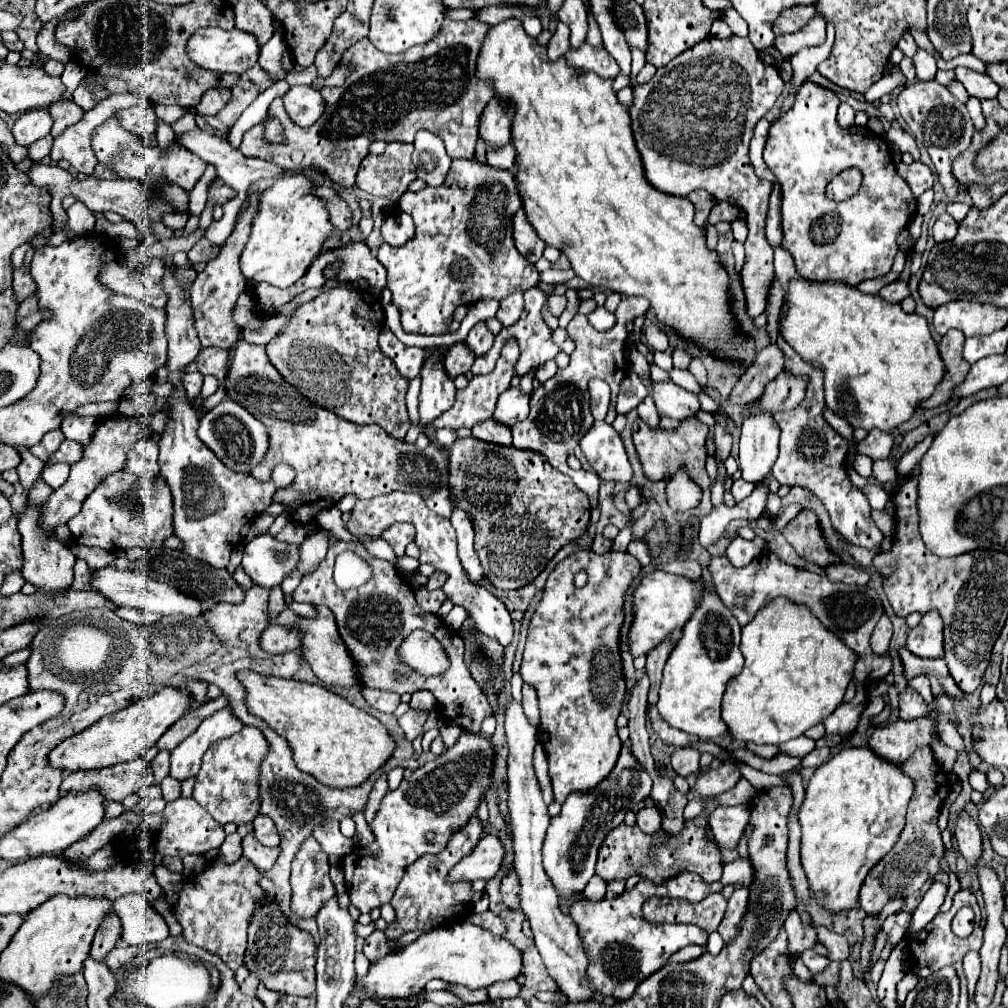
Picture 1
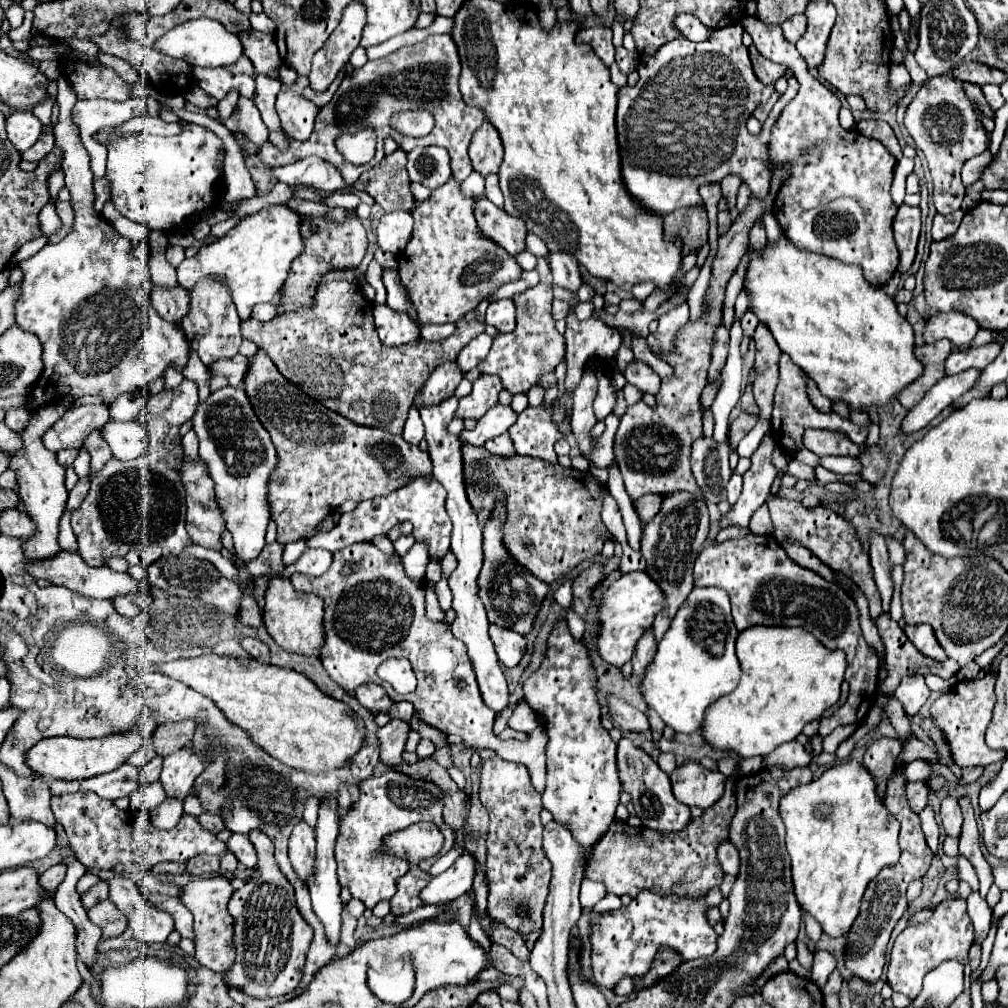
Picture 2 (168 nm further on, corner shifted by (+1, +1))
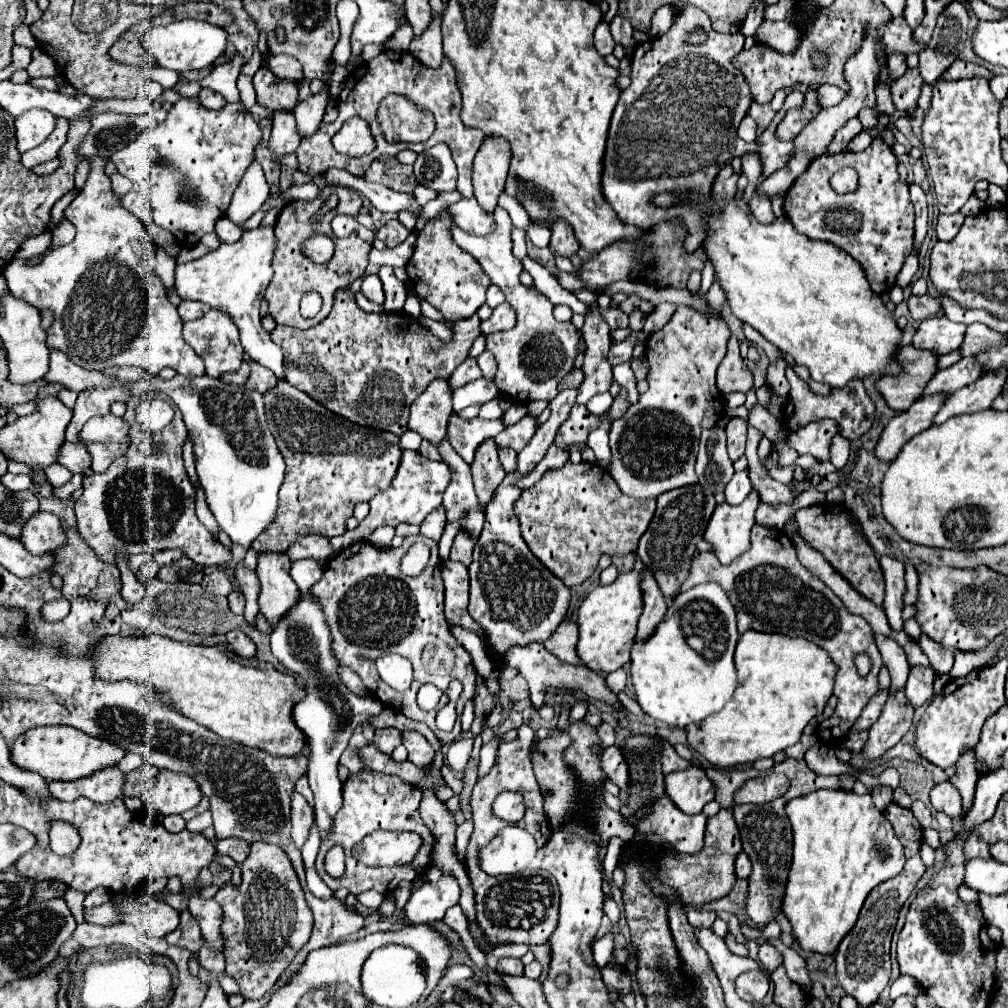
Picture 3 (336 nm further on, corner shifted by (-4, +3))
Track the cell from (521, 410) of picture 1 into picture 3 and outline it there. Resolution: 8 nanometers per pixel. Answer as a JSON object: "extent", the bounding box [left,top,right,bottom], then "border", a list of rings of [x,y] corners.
{"extent":[447,414,505,464],"border":[[[453,414],[447,424],[447,440],[455,448],[455,452],[459,452],[459,456],[463,456],[467,464],[471,464],[475,448],[483,440],[503,432],[503,428],[505,426],[501,420],[481,420],[481,418],[463,420],[461,416]]]}

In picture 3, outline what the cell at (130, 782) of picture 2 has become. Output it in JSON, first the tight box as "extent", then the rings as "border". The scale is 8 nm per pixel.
{"extent":[49,768,125,804],"border":[[[105,768],[87,778],[79,778],[75,782],[49,782],[49,792],[57,800],[73,802],[85,796],[93,802],[105,804],[123,796],[123,782],[125,782],[125,774],[121,770]]]}

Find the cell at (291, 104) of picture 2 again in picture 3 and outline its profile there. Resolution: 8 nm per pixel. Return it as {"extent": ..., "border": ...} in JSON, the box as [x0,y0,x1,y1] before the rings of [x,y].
{"extent":[269,112,299,166],"border":[[[277,112],[273,116],[273,132],[269,138],[269,152],[273,160],[281,166],[279,158],[285,154],[291,154],[299,146],[299,134],[295,128],[295,118],[293,112]]]}

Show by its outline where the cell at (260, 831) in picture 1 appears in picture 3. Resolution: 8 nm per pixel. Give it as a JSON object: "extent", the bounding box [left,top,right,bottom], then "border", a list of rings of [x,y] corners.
{"extent":[215,842,313,998],"border":[[[255,842],[251,846],[249,858],[241,864],[241,874],[243,882],[241,886],[223,886],[215,900],[223,906],[223,924],[221,924],[221,934],[225,938],[225,964],[227,964],[227,974],[237,980],[241,986],[241,994],[245,998],[261,998],[265,992],[269,992],[277,978],[287,970],[295,954],[307,944],[311,936],[311,924],[313,916],[311,910],[307,908],[303,888],[297,880],[297,874],[283,852],[283,848],[265,844],[265,842]]]}

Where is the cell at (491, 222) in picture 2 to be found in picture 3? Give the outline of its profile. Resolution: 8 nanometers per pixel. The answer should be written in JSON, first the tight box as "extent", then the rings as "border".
{"extent":[449,198,495,236],"border":[[[475,198],[459,200],[457,204],[451,204],[449,212],[451,212],[453,222],[467,234],[485,236],[485,234],[491,234],[495,230],[493,216],[483,212],[483,208],[475,202]]]}

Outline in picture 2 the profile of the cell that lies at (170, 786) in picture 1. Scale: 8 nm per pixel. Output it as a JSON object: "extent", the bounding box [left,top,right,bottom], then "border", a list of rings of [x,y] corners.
{"extent":[150,798,182,828],"border":[[[166,798],[156,810],[150,812],[150,822],[156,828],[174,828],[182,812],[182,802],[178,802],[178,798]]]}

